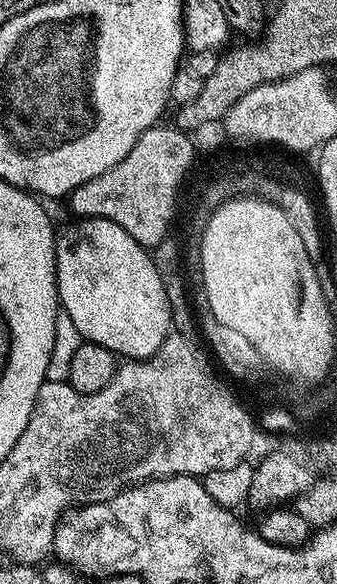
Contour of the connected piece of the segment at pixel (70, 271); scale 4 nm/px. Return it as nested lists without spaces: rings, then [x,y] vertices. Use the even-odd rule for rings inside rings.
[[[82,218],[57,233],[54,265],[58,303],[72,318],[83,341],[104,346],[127,361],[146,360],[172,332],[167,281],[156,270],[153,255],[116,222]]]

